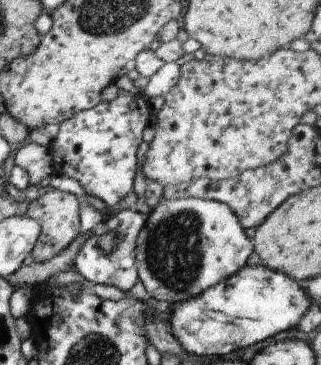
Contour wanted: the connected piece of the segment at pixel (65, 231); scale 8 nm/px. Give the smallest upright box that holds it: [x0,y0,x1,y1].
[25,189,79,262]

